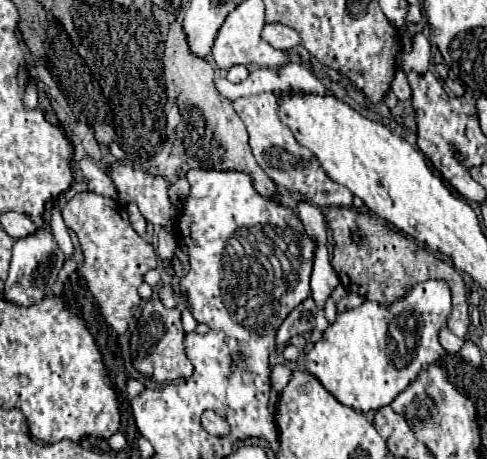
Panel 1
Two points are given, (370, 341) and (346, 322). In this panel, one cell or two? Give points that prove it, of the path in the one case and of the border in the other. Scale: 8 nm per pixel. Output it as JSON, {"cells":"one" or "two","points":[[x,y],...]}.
{"cells":"one","points":[[352,322]]}

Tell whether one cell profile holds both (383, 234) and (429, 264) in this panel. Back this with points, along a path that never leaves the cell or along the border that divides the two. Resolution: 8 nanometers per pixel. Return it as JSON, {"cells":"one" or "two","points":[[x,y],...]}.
{"cells":"one","points":[[400,245],[416,263]]}

